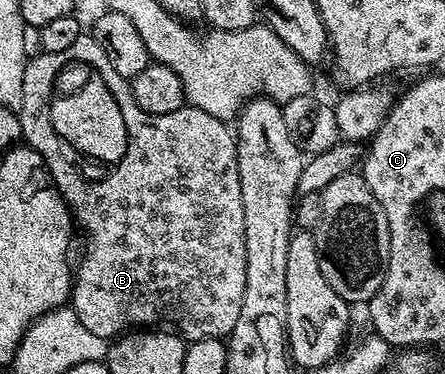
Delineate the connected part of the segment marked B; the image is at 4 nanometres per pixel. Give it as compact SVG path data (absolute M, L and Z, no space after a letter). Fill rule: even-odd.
M83 34L68 46L60 54L48 54L39 52L38 55L29 57L24 66L24 83L20 90L20 102L16 109L16 115L22 127L22 140L25 147L40 157L41 163L46 165L46 170L50 174L51 181L58 193L66 201L66 207L70 209L70 215L80 227L86 231L86 257L82 261L77 261L76 271L72 276L72 287L70 289L69 307L73 308L76 318L80 318L81 324L90 331L91 334L100 334L107 342L137 329L139 326L165 326L173 330L187 341L193 342L204 338L216 338L222 340L232 334L236 326L236 318L240 318L240 306L244 306L244 274L246 273L246 251L244 250L244 198L240 198L240 170L238 169L238 141L231 125L220 118L212 118L199 108L184 106L180 110L172 110L172 114L148 114L136 106L136 102L130 93L130 82L127 77L116 74L112 70L112 62L108 62L106 55L100 50L100 42L96 42L93 35ZM81 56L95 56L98 68L97 75L102 77L103 82L112 90L116 102L120 106L120 114L124 114L126 123L126 133L128 142L126 143L126 153L119 164L113 165L110 172L103 180L82 180L82 176L70 165L70 160L58 148L50 148L52 141L52 129L50 126L50 101L52 93L55 91L54 79L58 76L58 71L65 64L70 64L73 60L78 60Z

